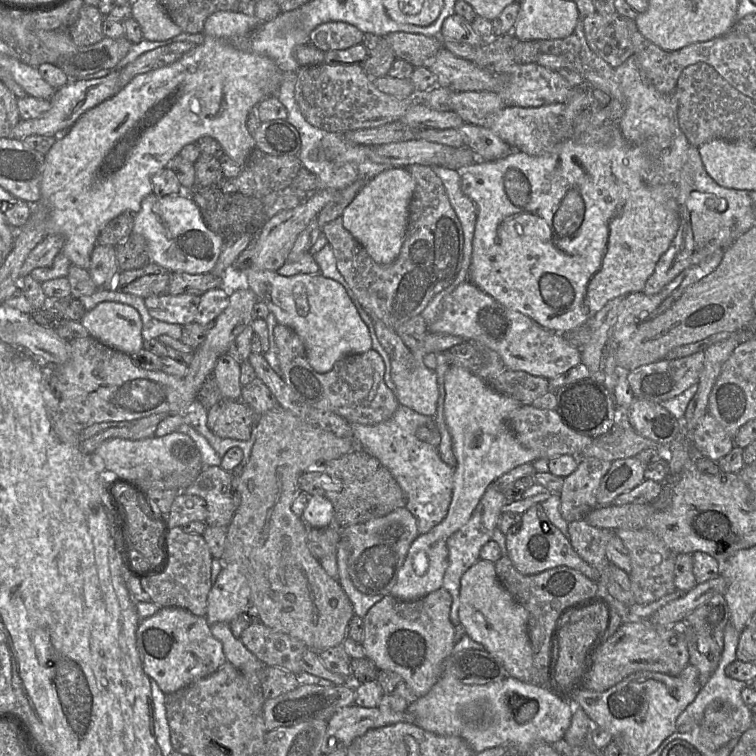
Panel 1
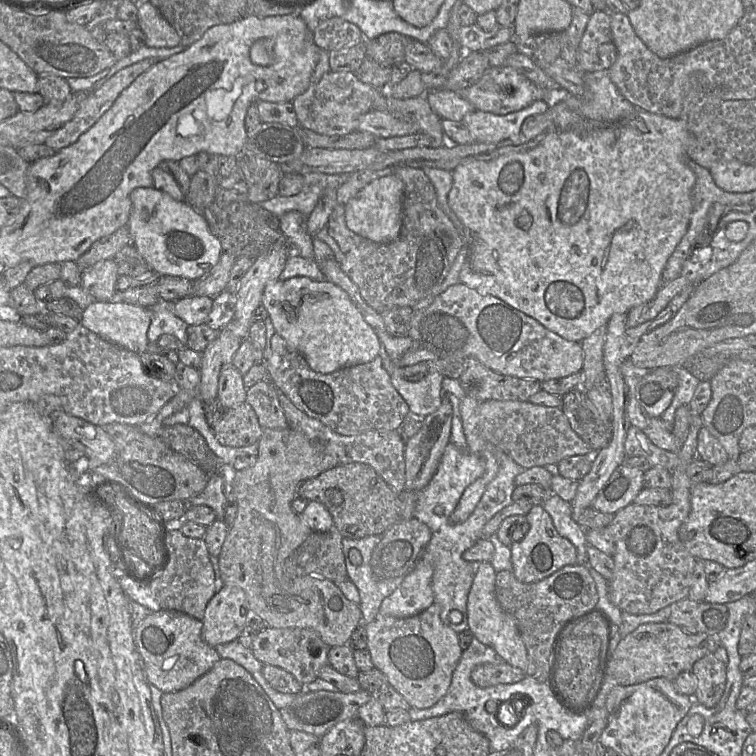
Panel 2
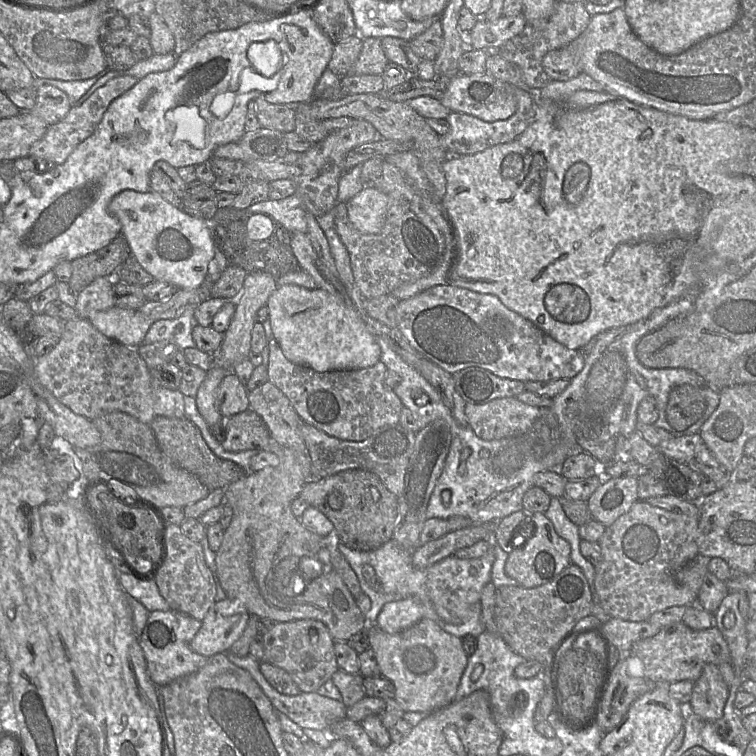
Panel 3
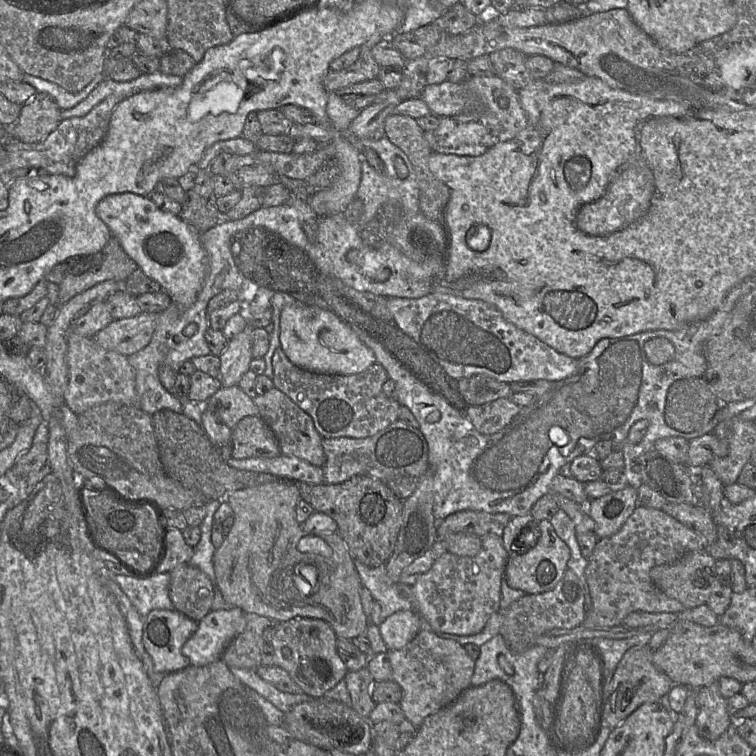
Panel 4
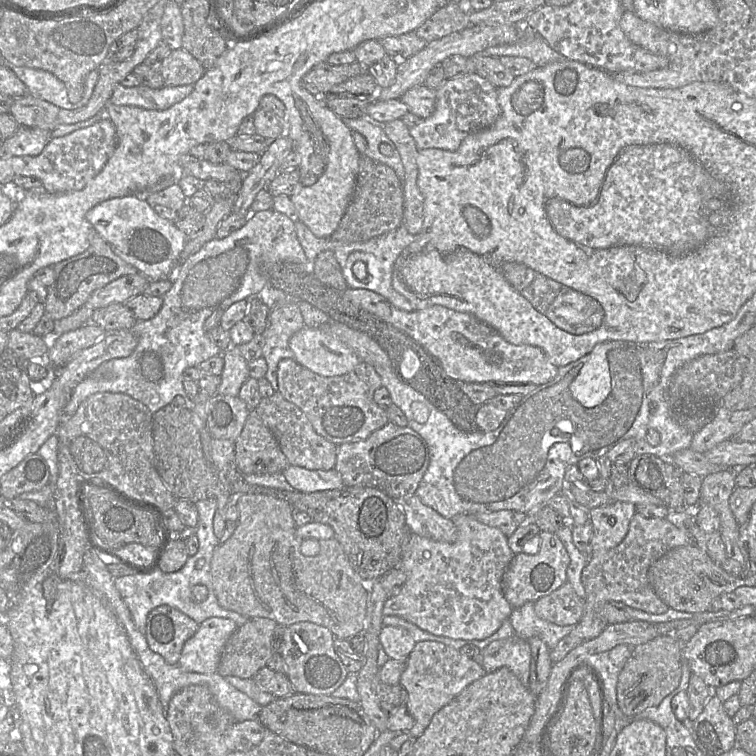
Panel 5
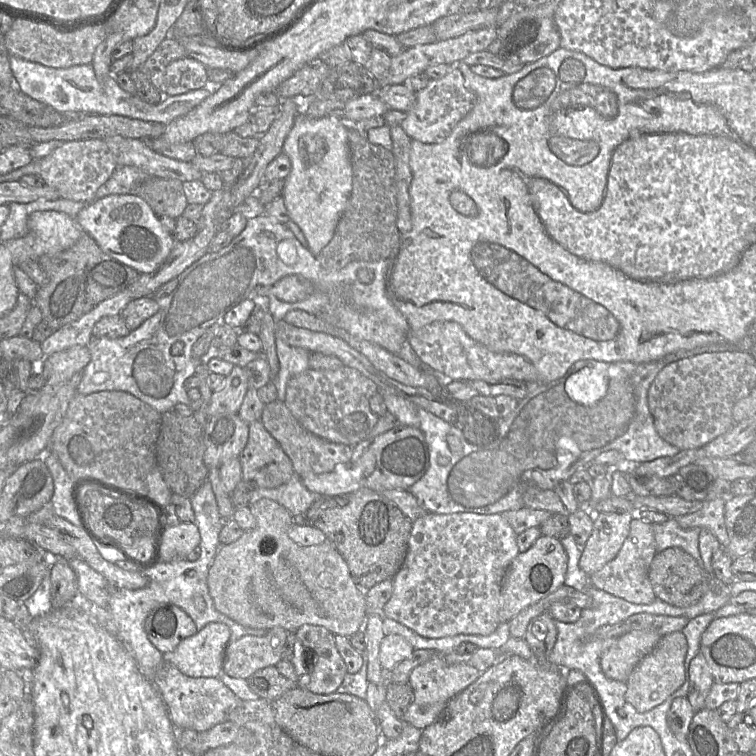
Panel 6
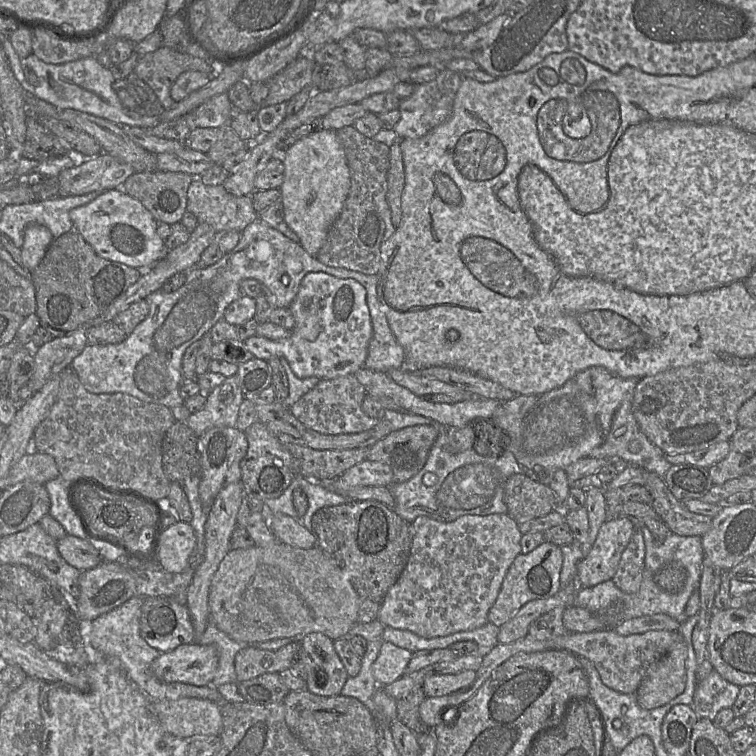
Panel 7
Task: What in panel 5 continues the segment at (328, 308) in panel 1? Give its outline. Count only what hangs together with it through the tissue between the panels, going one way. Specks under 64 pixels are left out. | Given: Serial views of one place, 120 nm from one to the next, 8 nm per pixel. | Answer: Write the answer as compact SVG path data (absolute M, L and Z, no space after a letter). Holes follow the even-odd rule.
M304 327L289 340L294 360L304 368L323 377L338 377L351 372L360 358L333 335Z

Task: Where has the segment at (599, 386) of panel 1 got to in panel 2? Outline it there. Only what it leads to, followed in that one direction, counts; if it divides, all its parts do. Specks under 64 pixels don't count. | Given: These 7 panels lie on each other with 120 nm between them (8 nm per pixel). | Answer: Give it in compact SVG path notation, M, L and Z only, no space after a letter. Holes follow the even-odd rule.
M578 386L562 396L561 410L572 430L585 441L594 452L608 446L612 438L611 421L599 421L587 405L586 393Z

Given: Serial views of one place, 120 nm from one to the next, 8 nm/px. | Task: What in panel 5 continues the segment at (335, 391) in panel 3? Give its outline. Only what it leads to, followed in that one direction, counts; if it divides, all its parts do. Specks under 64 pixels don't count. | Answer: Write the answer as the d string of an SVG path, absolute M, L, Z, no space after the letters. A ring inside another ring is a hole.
M283 359L278 364L277 378L278 392L306 415L316 433L336 445L364 440L389 423L387 408L374 401L374 393L382 387L382 381L376 369L370 364L361 362L348 374L323 377L299 365L294 359Z

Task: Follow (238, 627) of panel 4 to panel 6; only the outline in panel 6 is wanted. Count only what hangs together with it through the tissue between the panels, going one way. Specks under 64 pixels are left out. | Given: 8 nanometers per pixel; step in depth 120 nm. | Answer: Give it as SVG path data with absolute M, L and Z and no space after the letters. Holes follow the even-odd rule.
M220 622L209 623L195 635L184 639L175 650L164 653L164 662L172 664L189 677L220 677L230 636L231 632L227 625Z

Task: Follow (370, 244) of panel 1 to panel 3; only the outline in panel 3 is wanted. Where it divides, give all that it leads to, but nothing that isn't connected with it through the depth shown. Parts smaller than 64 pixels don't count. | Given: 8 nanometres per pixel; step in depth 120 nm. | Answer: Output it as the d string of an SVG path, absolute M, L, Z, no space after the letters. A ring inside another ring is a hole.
M365 186L347 202L347 216L361 233L377 234L385 223L388 197L373 186Z

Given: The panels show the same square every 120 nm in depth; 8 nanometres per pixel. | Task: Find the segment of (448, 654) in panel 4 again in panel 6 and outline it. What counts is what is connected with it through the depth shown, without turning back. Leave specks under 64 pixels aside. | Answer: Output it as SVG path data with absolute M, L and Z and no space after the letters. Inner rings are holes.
M435 652L409 675L408 683L414 693L413 703L420 706L447 703L480 675L481 672L472 666L447 664L444 654Z

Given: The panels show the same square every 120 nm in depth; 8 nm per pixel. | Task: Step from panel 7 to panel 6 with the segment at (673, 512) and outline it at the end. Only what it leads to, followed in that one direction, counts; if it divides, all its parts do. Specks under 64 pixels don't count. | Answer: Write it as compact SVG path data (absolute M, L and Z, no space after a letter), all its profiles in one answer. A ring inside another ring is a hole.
M714 479L707 498L700 510L675 517L683 529L708 529L719 541L722 548L729 544L729 537L725 524L725 503L731 496L730 482Z

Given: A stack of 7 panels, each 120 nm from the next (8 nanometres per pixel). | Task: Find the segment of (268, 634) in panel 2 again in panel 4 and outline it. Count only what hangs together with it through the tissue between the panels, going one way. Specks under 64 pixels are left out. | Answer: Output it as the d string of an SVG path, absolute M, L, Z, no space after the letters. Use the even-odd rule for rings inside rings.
M294 617L275 624L275 632L271 639L273 661L275 666L279 666L289 674L304 694L320 698L337 685L348 671L336 652L336 641L337 637L327 622Z

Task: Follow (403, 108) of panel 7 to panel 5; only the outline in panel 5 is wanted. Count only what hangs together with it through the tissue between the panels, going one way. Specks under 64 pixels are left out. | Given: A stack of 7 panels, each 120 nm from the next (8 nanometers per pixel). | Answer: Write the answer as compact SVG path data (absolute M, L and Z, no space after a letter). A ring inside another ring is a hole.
M476 73L447 79L435 92L433 113L410 128L419 150L437 148L455 151L467 136L489 128L500 115L497 88Z

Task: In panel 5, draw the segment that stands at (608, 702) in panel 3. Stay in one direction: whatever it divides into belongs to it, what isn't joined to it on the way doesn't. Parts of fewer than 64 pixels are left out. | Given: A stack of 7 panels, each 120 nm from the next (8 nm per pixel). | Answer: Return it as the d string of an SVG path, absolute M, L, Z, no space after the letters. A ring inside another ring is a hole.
M663 635L634 647L617 682L617 703L627 717L658 706L681 680L682 643L673 635Z

